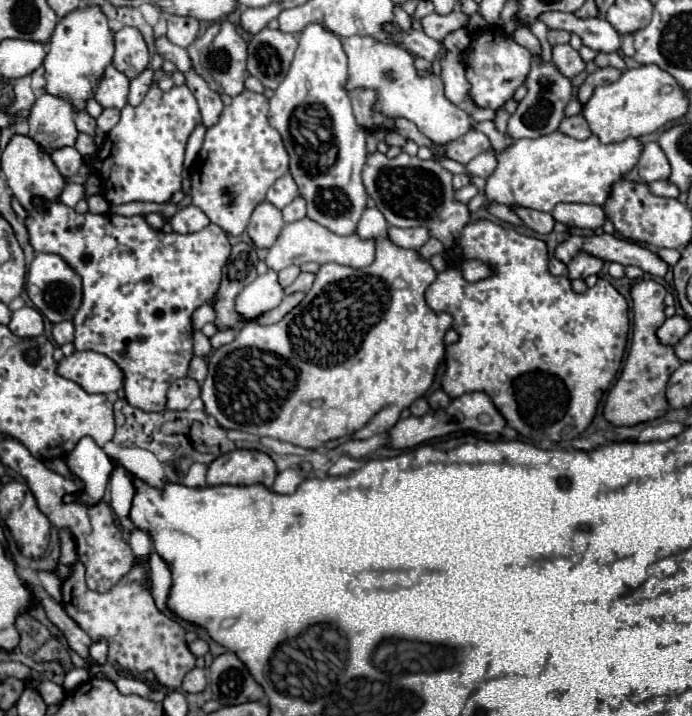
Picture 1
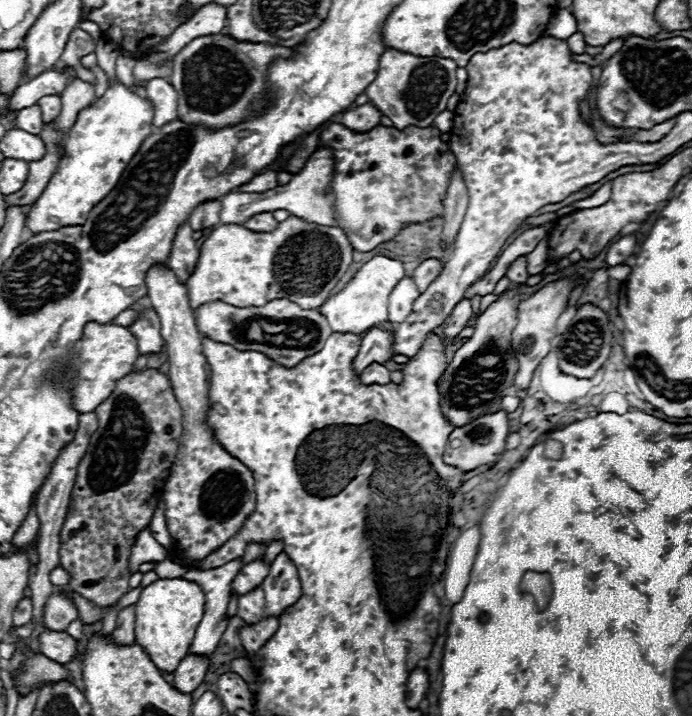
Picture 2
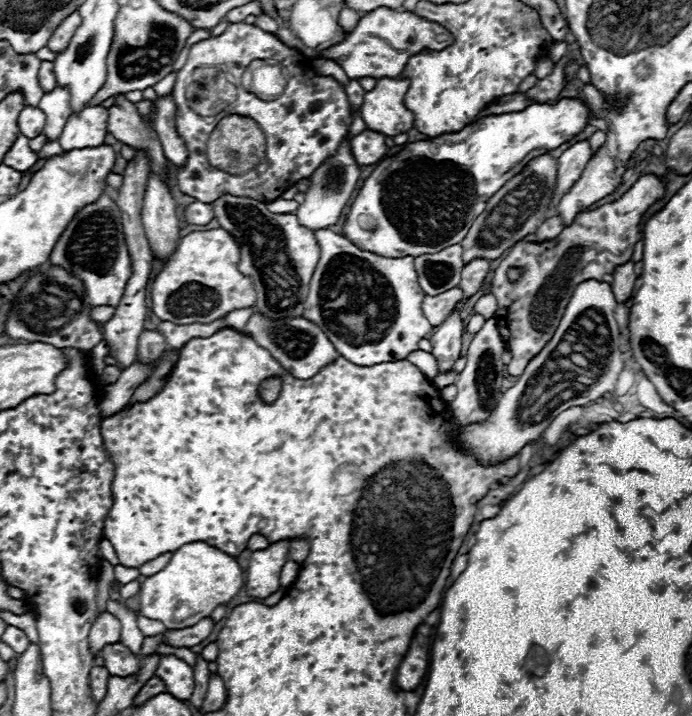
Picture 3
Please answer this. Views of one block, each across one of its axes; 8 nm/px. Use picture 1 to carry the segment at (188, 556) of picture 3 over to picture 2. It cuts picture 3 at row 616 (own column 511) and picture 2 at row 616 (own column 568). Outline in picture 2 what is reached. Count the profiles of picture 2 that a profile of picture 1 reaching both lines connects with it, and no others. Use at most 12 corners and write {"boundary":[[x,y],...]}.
{"boundary":[[160,578],[136,602],[136,644],[160,672],[188,654],[204,592]]}

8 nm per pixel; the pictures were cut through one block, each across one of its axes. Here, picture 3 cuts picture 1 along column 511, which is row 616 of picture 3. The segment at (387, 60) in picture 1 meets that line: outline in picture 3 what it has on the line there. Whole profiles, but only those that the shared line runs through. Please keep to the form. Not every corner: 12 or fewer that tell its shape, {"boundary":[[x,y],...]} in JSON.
{"boundary":[[138,614],[138,630],[144,636],[164,632],[164,624]]}

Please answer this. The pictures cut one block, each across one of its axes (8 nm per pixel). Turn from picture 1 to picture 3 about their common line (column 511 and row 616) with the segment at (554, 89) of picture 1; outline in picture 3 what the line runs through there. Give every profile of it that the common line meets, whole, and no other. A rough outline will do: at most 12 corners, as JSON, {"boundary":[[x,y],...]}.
{"boundary":[[108,600],[106,612],[122,622],[120,642],[140,654],[144,636],[136,614]]}

